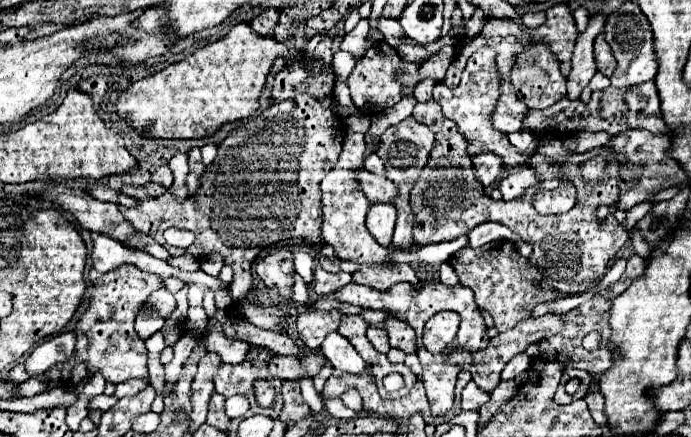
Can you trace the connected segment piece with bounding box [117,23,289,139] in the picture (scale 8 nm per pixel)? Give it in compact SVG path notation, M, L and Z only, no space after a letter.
M247 23L235 25L221 41L209 43L179 63L165 67L163 71L131 83L117 101L117 113L127 121L141 137L147 139L203 139L215 135L225 123L247 119L259 109L259 97L265 89L269 69L275 59L287 59L289 51L273 37L257 35Z

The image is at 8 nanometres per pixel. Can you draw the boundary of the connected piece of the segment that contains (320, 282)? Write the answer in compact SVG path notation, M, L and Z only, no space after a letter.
M315 267L315 281L313 281L313 293L315 295L325 295L325 293L331 293L331 291L337 291L337 289L341 289L343 285L347 285L347 283L351 283L353 281L353 277L349 275L349 273L327 273L323 267Z

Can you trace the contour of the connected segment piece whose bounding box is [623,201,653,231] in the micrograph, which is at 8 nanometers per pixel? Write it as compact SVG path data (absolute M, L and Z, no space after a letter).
M645 201L645 203L639 203L639 205L631 207L631 209L627 211L627 217L625 217L623 227L625 227L627 231L631 231L631 227L633 227L639 219L643 219L643 217L651 211L651 207L653 207L653 203L649 203L649 201Z

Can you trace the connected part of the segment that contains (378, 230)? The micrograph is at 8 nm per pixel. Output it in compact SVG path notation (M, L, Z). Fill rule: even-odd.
M373 203L371 205L369 215L367 215L367 229L381 247L391 245L395 219L397 219L397 211L393 205L387 205L387 203L379 203L379 205Z

